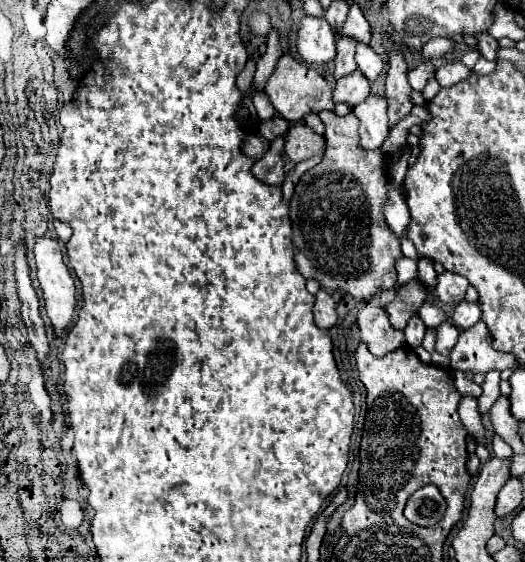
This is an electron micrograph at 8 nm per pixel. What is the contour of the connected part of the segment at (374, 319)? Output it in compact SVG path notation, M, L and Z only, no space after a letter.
M369 303L369 307L363 307L359 311L357 323L361 329L361 339L367 343L373 355L383 357L389 351L399 349L399 345L405 345L405 333L389 323L385 305Z

